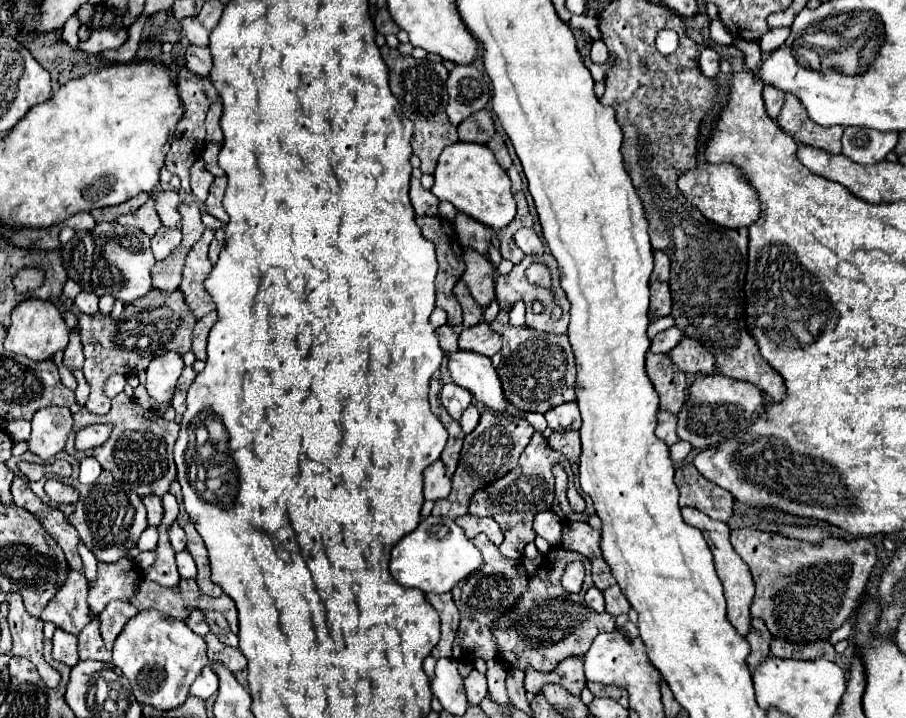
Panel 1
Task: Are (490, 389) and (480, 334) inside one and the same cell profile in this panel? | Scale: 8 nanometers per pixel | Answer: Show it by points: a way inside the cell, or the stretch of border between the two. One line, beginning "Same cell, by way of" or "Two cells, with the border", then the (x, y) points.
Two cells, with the border (459, 349), (469, 350), (470, 352), (478, 352), (478, 354), (491, 358)

